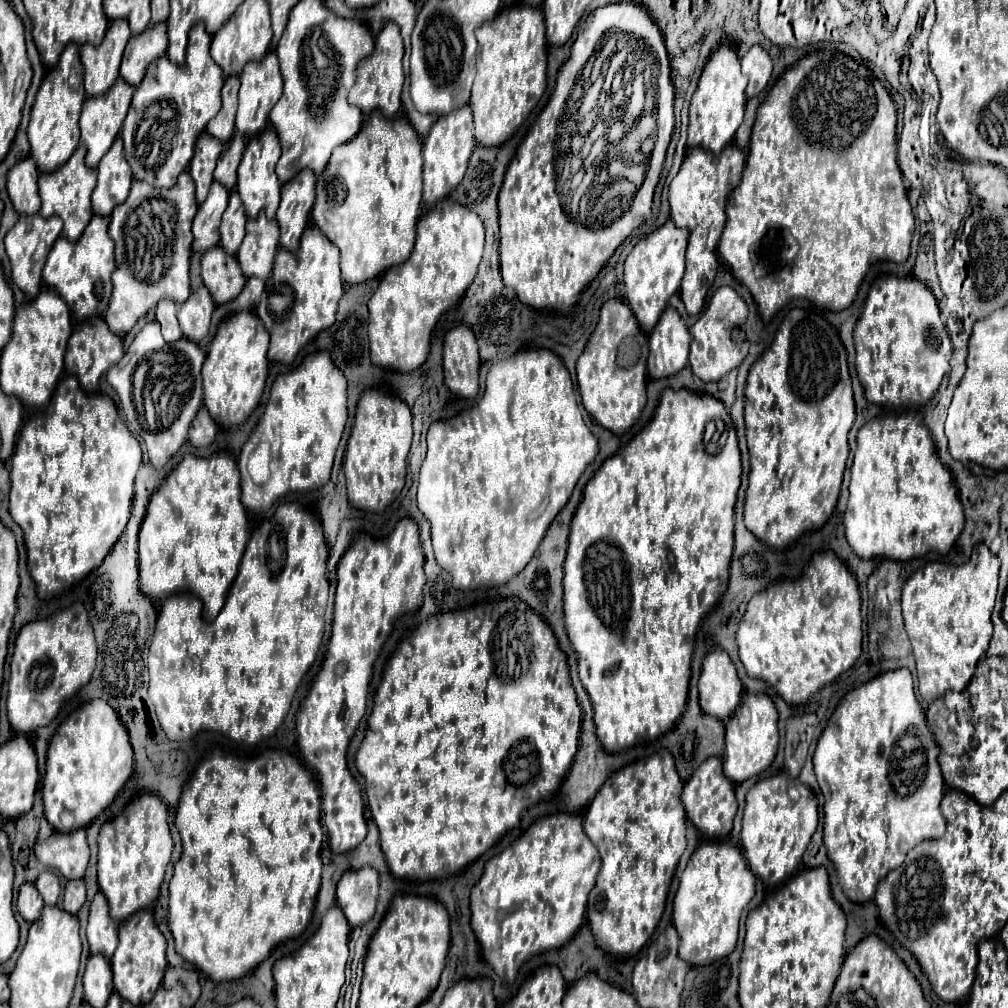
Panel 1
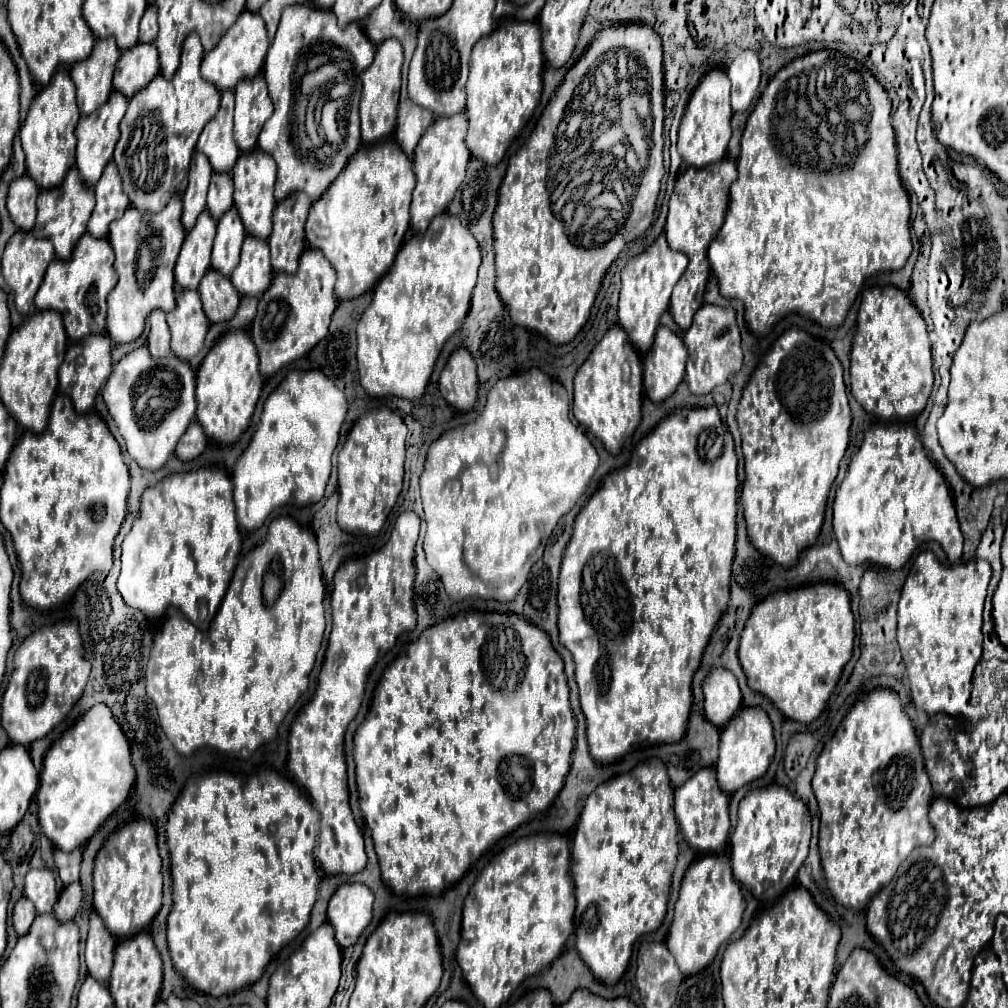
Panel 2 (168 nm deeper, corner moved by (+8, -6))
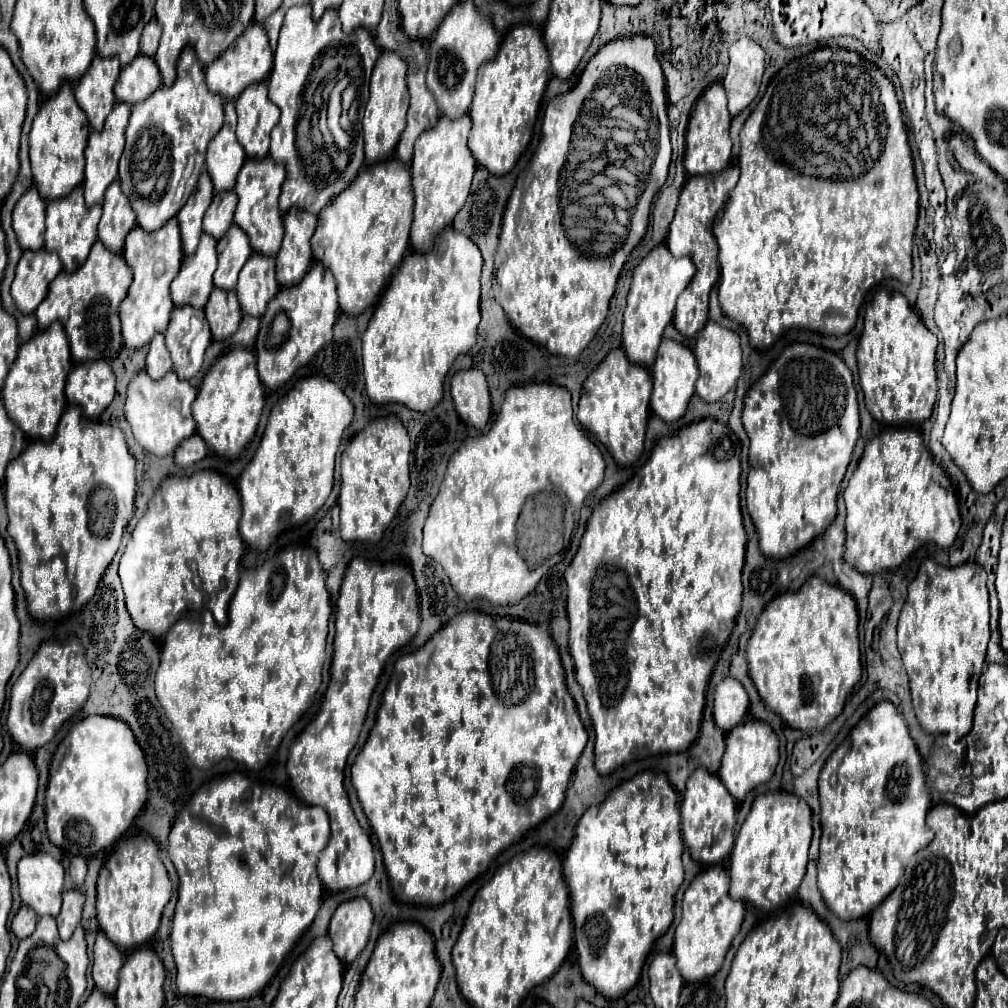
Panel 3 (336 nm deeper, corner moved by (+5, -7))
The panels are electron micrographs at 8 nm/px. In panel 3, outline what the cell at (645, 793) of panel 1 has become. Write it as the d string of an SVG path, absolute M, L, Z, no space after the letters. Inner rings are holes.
M644 771L610 791L604 803L590 807L576 825L576 835L566 853L562 875L570 889L570 911L574 919L574 945L578 965L586 983L608 999L620 999L642 973L642 965L654 941L674 919L674 895L684 881L682 835L678 795L664 773Z

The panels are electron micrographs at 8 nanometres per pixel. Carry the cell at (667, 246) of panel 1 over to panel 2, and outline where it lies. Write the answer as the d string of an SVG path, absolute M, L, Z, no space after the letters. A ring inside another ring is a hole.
M661 234L645 252L637 254L627 266L621 270L621 298L619 298L619 324L629 334L633 346L639 352L647 352L651 348L655 330L659 326L661 314L669 306L671 290L687 268L687 256L683 252L675 252L669 248L665 234Z

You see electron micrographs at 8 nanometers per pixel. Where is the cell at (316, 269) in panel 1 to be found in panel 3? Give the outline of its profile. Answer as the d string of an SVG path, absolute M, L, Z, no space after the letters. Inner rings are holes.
M314 263L310 271L304 275L298 287L284 287L266 309L262 317L262 331L256 341L256 357L258 357L258 375L268 389L278 389L290 377L310 363L318 351L326 347L332 339L332 327L338 319L338 299L336 299L336 283L330 271L322 267L322 263Z

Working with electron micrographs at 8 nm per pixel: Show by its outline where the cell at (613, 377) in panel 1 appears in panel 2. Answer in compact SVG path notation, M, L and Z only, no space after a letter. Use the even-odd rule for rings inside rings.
M613 326L605 332L599 344L591 350L589 358L575 374L573 414L587 426L611 454L619 454L623 442L635 432L641 420L643 398L643 368L637 350L629 344L627 332Z

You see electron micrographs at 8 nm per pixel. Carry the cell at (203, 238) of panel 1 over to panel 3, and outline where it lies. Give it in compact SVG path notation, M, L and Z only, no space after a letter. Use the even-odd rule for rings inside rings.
M204 233L200 239L200 245L198 245L198 251L192 257L182 261L182 269L170 285L170 297L172 297L174 307L192 305L192 307L204 309L204 305L206 305L206 301L214 289L214 283L212 283L214 271L216 271L216 241Z

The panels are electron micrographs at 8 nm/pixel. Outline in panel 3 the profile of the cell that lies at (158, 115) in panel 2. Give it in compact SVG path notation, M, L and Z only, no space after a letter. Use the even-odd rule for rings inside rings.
M186 47L180 53L176 67L178 67L178 77L172 87L162 85L162 87L158 87L158 91L154 91L154 95L150 95L150 99L132 107L130 123L126 129L126 147L124 147L124 153L120 159L120 177L118 179L122 185L122 193L128 197L132 209L136 211L138 225L146 231L160 229L166 221L176 217L176 213L182 209L182 205L186 203L186 199L190 197L190 193L196 187L196 185L186 185L182 201L176 201L176 189L178 189L178 181L184 173L186 161L192 155L196 157L196 163L204 161L206 147L212 141L212 137L220 131L222 121L224 121L224 99L220 95L214 95L206 87L202 65L198 63L192 47Z

